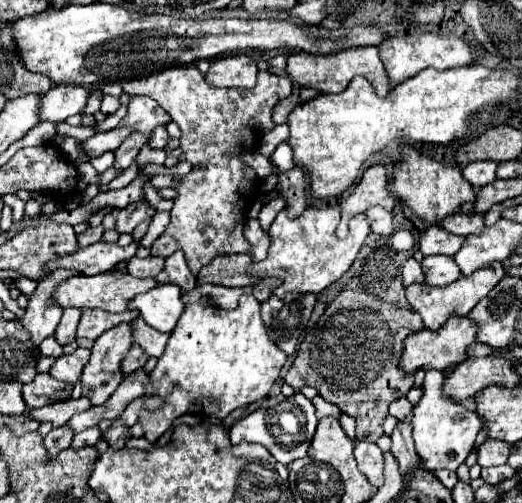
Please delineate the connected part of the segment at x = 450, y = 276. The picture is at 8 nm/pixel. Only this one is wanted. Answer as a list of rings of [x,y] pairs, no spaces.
[[[432,255],[424,257],[422,261],[422,273],[426,277],[426,285],[436,285],[436,287],[446,287],[454,283],[462,273],[458,265],[454,263],[452,257],[446,255]]]

